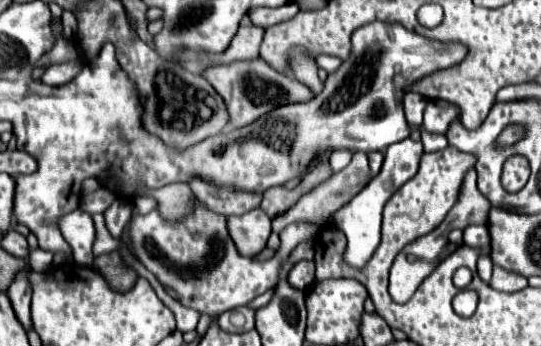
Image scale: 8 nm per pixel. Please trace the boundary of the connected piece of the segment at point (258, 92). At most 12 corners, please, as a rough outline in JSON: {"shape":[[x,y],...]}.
{"shape":[[261,58],[215,66],[205,78],[225,100],[227,128],[309,102],[309,86]]}

